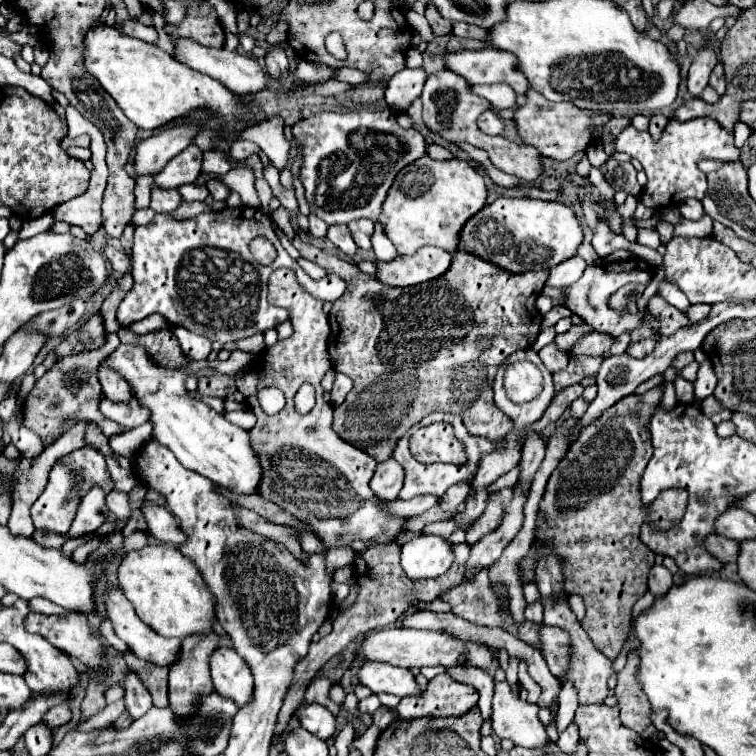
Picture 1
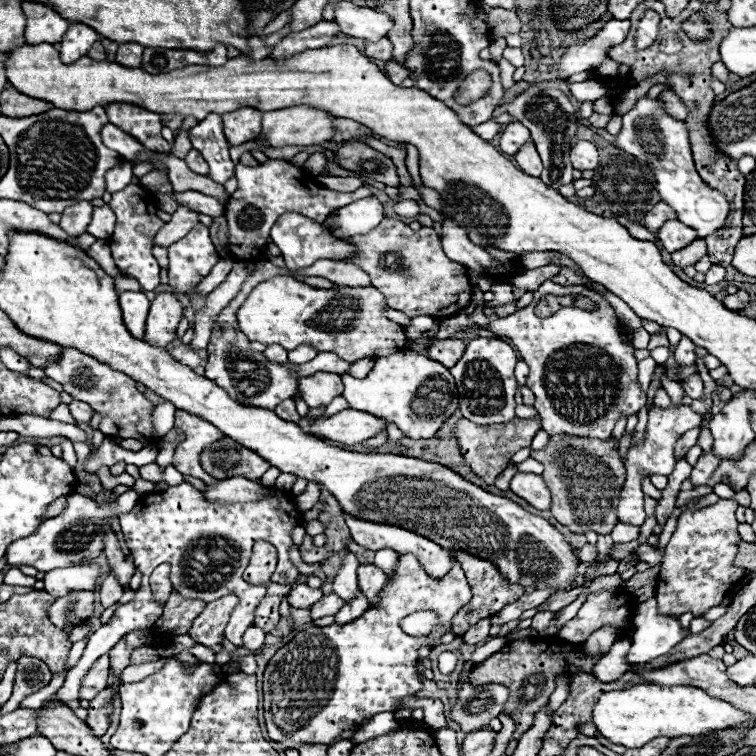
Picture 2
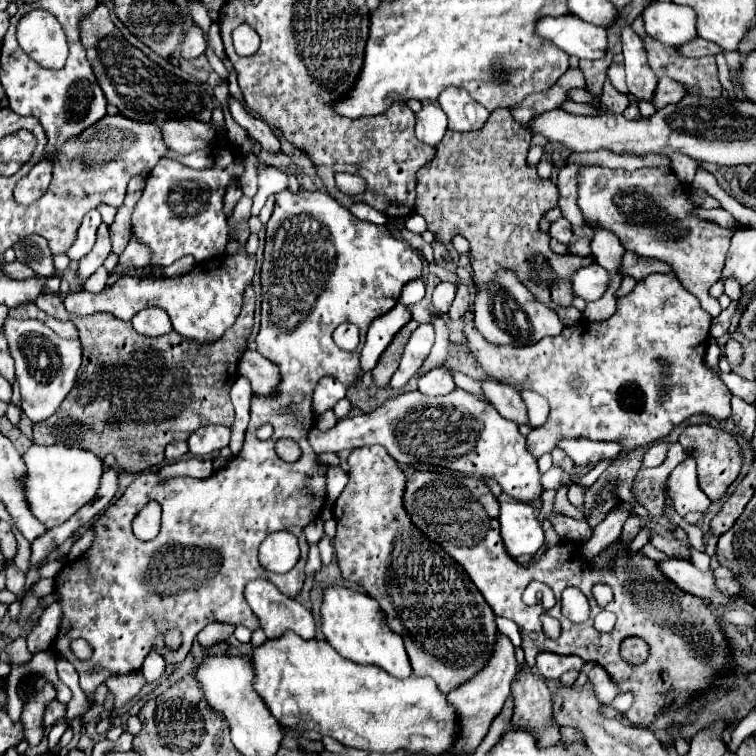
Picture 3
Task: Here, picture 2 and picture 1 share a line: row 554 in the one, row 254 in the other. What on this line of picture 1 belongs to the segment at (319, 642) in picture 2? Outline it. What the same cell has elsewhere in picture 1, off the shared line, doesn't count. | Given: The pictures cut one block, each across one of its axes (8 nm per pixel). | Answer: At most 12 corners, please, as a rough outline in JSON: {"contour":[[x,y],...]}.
{"contour":[[424,156],[396,176],[378,222],[398,254],[454,254],[484,208],[470,162]]}

